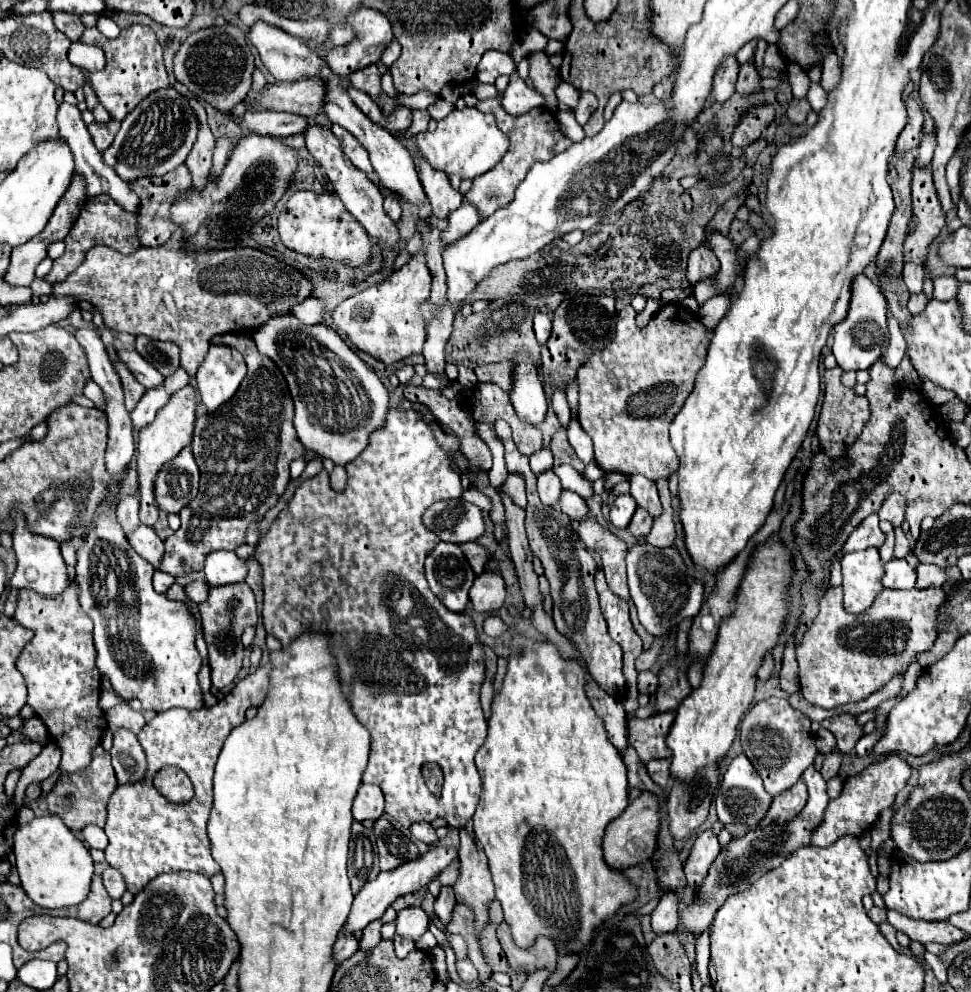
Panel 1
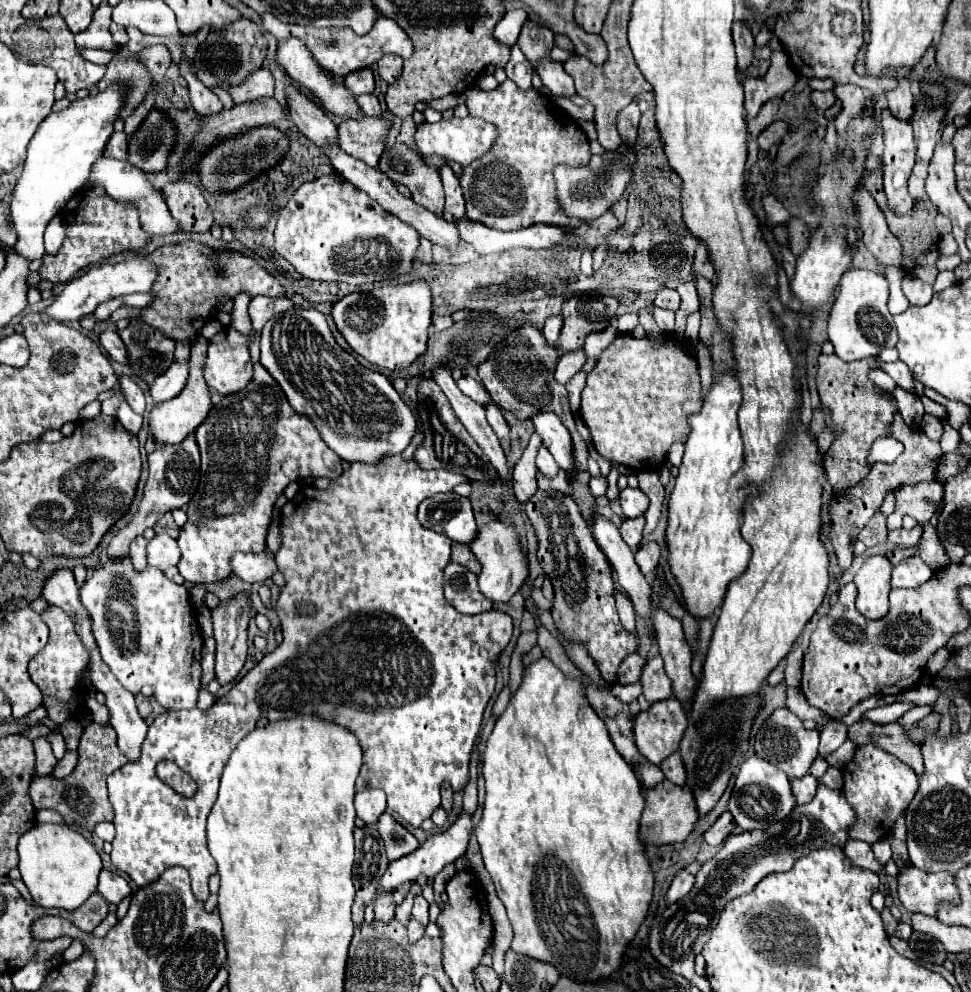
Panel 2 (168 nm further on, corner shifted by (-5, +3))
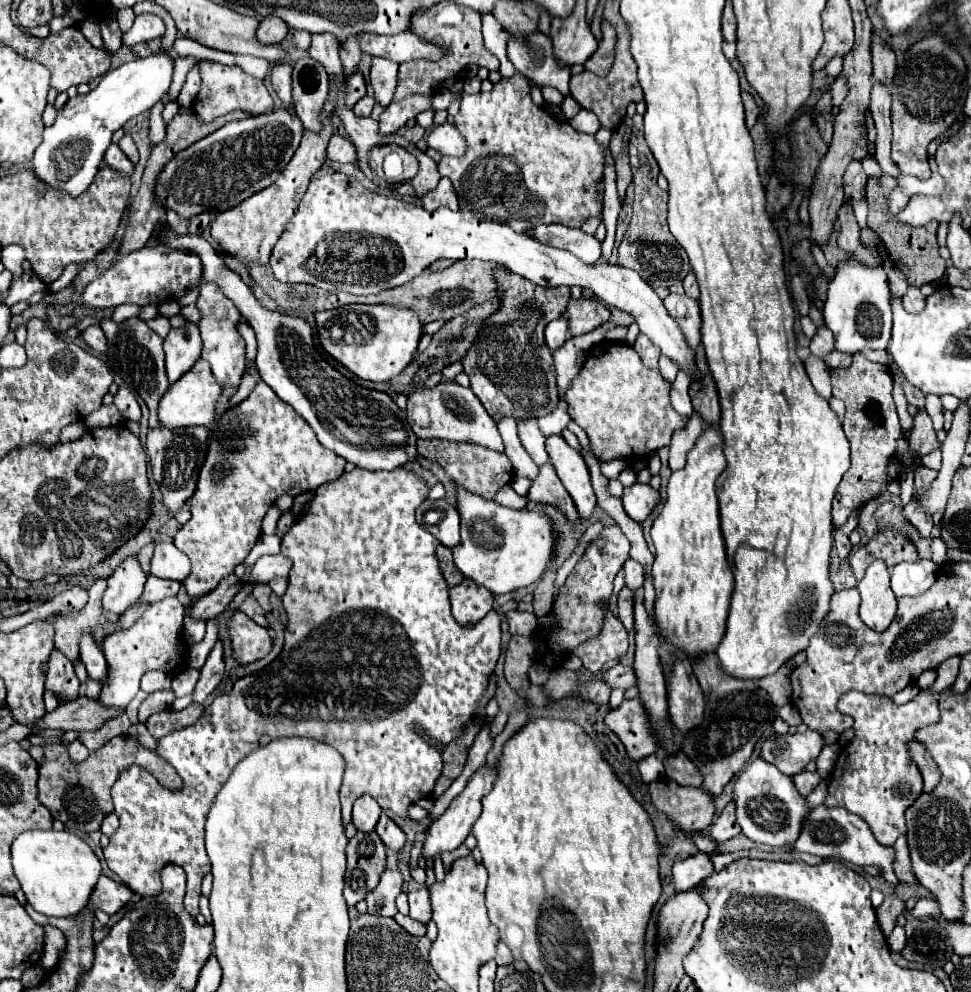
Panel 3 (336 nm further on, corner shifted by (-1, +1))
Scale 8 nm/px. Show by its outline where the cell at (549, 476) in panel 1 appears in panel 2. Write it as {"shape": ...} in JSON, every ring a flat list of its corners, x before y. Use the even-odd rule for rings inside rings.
{"shape":[[545,447,539,449,539,455,537,455,537,469,539,469,545,477,555,477,557,471,559,471,559,467,555,465,553,455,551,455,549,449,545,449]]}

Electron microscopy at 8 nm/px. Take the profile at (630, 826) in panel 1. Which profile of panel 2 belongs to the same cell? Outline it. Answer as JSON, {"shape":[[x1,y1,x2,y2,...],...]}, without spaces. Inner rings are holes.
{"shape":[[665,779,659,785,655,785,653,789,647,789,647,793,645,793,645,811,641,815,639,835,645,845,681,843,693,831,695,821,697,821,697,809,695,809,691,791,687,787,673,785]]}

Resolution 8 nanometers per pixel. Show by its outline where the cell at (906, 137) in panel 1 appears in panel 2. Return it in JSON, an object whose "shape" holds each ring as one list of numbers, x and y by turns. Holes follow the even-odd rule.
{"shape":[[905,77,899,79,899,87,895,91,887,93,885,109,889,109,889,113,893,113,893,117,897,117,899,121,911,123,913,113,915,113,915,99,911,93,911,83]]}

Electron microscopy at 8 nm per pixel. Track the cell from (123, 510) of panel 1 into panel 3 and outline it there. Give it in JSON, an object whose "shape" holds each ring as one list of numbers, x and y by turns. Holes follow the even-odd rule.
{"shape":[[137,557,125,559,111,579,107,579,107,589,101,599,103,611,123,615,141,597,145,579,147,577,139,567]]}

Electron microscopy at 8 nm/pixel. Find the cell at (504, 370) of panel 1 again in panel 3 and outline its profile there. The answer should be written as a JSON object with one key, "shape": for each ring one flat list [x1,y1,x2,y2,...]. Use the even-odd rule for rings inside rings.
{"shape":[[497,271,495,281,501,291,499,311,481,323,477,339,463,355,461,363,471,377,473,393,495,421,501,417,539,419,551,413,559,401,553,357,545,345,543,329,549,321,563,315,569,303,569,291,565,287,535,287,527,279,509,271]]}

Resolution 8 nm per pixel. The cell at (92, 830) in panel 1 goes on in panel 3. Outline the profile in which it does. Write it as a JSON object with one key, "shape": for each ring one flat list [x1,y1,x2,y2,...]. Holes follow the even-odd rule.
{"shape":[[109,813,105,819,103,819,103,825,101,825,101,833,105,835,113,835,119,827,119,817,115,813]]}

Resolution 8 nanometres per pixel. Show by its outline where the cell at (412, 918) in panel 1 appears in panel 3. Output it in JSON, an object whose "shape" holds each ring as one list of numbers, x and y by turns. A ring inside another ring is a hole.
{"shape":[[423,887,419,891,409,893,409,917,417,919,421,923,431,921,431,903,429,903,429,891]]}

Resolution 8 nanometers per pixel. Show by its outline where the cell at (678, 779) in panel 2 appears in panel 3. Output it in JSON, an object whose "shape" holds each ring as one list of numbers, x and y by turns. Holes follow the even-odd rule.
{"shape":[[679,751,677,755,665,757,663,763,665,763,667,777,673,779,675,783,685,787,701,787,701,773,697,771,697,767,693,767,691,759,683,751]]}

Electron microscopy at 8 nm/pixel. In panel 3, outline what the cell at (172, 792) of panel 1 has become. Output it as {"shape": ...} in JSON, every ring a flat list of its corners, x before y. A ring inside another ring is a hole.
{"shape":[[115,737,111,739,107,745,103,745,101,749,93,751,85,761,75,763,69,757,69,751,65,745,45,745,45,757,43,761,37,763,39,769,39,789,43,787,45,793,45,807,51,811,53,819,63,821,65,829,77,829,77,831,85,831,85,833,93,833,99,831,101,821,105,819,105,815,109,815,113,811,113,801,111,801,111,787,117,781,119,773,131,765,139,765,143,769,147,769,149,773,153,773,153,777,165,785,167,789,177,791,181,787,181,777,177,775,177,771,161,757,155,755,155,751,149,751,147,747,143,747,141,743,135,743,137,739,133,737]]}

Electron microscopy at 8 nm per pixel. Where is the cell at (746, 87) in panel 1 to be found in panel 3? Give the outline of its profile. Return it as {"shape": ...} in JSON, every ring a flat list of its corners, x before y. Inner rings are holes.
{"shape":[[743,93,743,105,745,105,745,123,751,129,757,121,757,117,759,117,759,107,757,107,757,103,753,101,753,97,749,93]]}

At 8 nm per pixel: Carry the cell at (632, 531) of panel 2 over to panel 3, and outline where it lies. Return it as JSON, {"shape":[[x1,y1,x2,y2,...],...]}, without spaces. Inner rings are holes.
{"shape":[[605,527,595,539,579,563,575,565,575,571,567,577,565,585,557,591,555,603,553,603,553,623,543,629,539,627,533,633,535,639,535,663,541,663,545,669,553,671,563,665,563,661,569,657,569,653,585,643,587,639,593,639,593,635,601,633,601,623,605,619,605,607,609,605,611,591,613,591,613,579,621,571,623,563,629,559,629,541,625,539,623,531,615,527]]}

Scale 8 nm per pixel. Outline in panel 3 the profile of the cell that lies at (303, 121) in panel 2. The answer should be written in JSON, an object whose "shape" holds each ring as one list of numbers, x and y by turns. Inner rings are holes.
{"shape":[[275,63,273,71,271,71,271,83,277,91,277,95,281,97,281,101,285,103,285,107,293,105,291,99,291,65,289,63]]}

